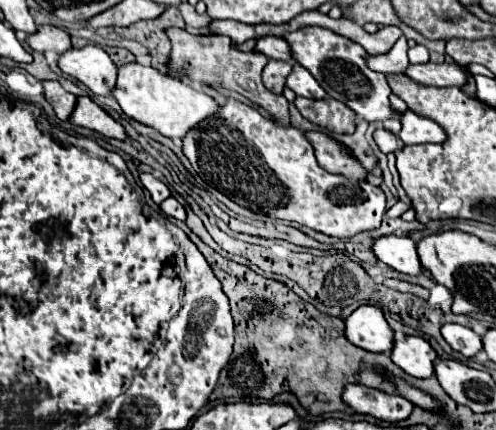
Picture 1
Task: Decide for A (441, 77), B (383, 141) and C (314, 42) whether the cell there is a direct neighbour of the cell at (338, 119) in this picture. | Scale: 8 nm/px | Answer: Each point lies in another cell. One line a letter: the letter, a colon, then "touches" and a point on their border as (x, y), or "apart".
A: apart
B: apart
C: touches (344, 104)

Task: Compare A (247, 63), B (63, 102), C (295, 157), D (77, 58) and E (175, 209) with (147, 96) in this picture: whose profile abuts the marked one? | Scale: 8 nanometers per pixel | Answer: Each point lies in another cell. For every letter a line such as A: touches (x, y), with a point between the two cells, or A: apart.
A: touches (193, 86)
B: apart
C: touches (200, 121)
D: touches (115, 80)
E: apart

